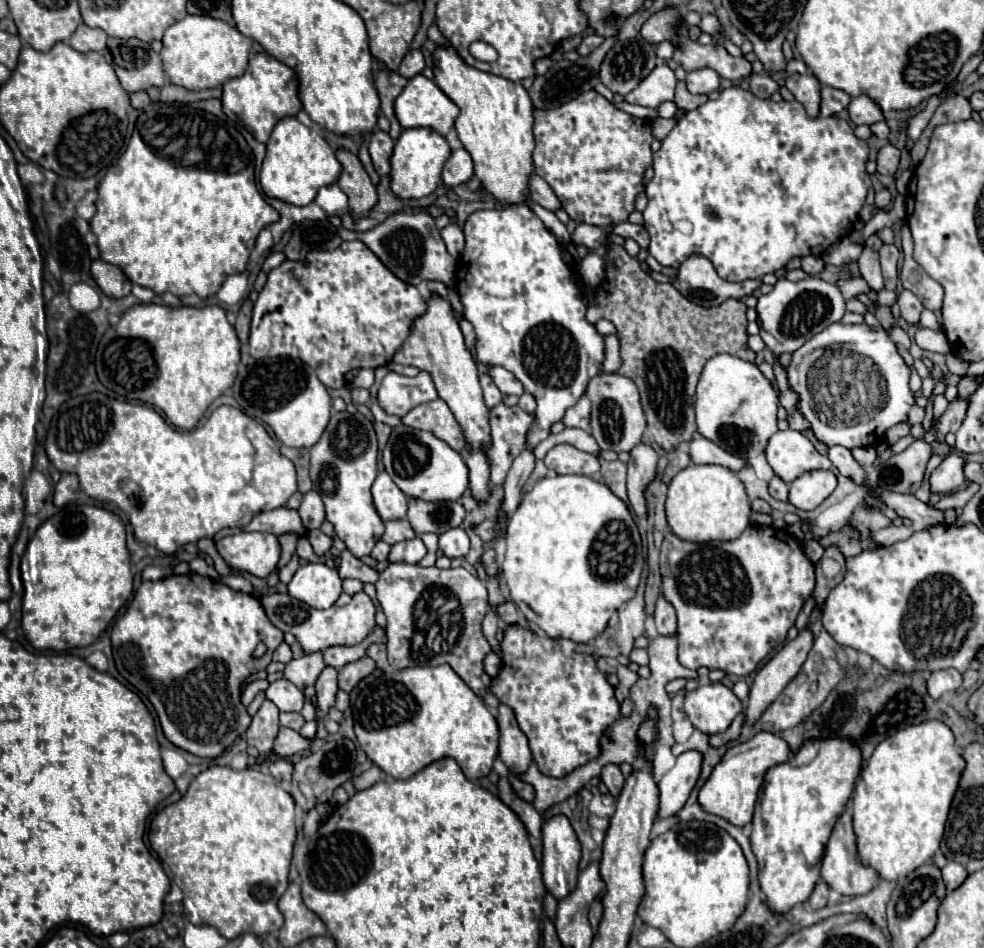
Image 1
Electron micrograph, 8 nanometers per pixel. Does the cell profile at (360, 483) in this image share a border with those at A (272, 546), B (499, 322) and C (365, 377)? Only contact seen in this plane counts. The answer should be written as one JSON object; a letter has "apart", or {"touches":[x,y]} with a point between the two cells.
{"A":"apart","B":"apart","C":"apart"}

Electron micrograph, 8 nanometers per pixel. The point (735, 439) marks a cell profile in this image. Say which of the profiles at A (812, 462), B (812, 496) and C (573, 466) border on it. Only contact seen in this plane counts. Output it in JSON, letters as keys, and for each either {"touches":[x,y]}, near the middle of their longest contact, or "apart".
{"A":{"touches":[769,440]},"B":"apart","C":"apart"}

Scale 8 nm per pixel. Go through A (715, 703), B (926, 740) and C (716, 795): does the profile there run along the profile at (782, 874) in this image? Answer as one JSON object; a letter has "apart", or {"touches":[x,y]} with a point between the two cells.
{"A":"apart","B":{"touches":[854,784]},"C":{"touches":[763,782]}}

